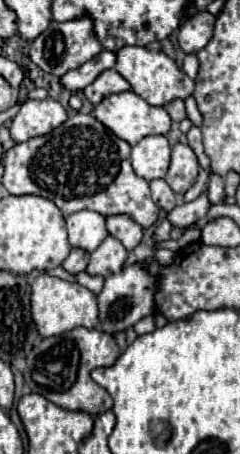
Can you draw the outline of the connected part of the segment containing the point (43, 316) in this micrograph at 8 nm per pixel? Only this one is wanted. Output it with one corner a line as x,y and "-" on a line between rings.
49,273
39,275
33,279
33,295
31,295
31,315
37,325
41,337
61,335
75,327
93,329
99,325
99,311
97,311
97,295
91,293
87,287
75,281
63,281
59,277
51,277

